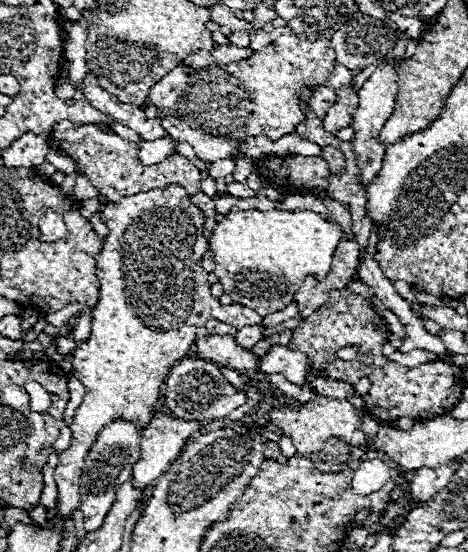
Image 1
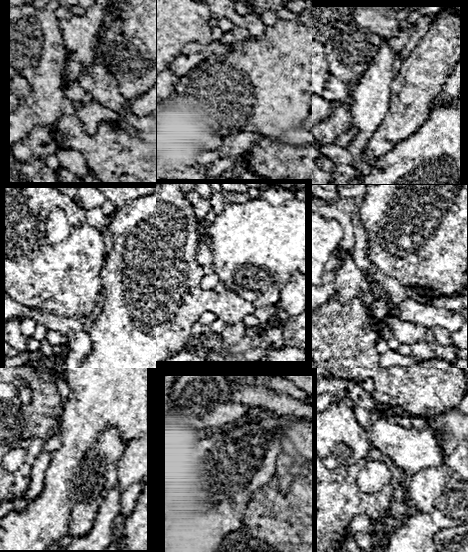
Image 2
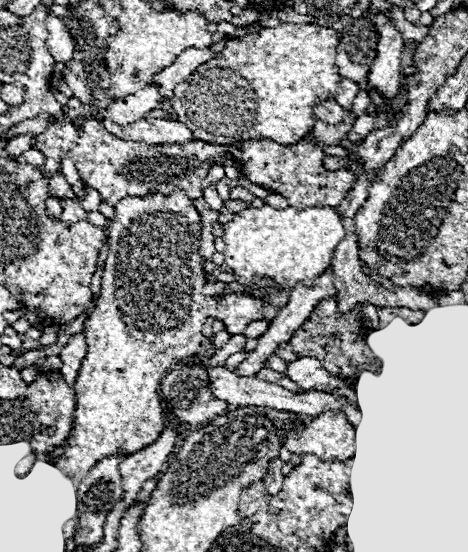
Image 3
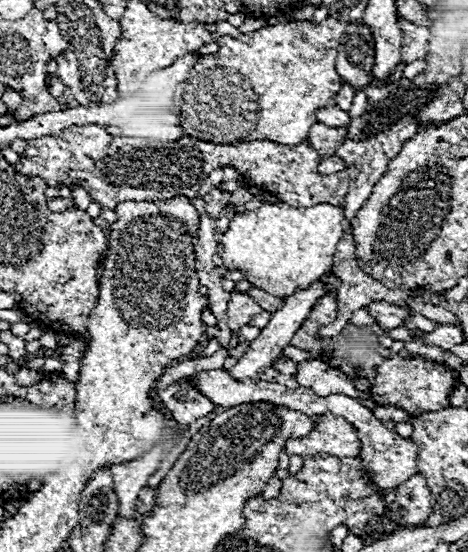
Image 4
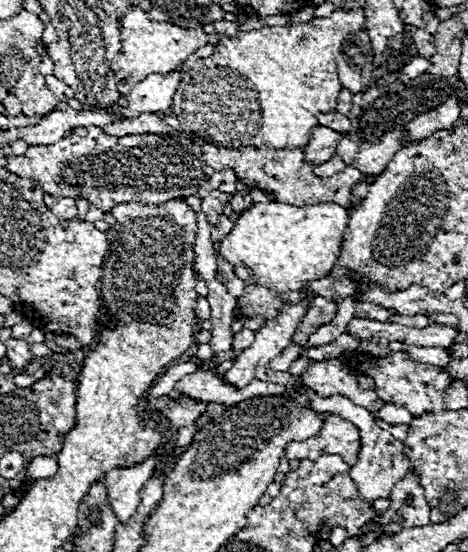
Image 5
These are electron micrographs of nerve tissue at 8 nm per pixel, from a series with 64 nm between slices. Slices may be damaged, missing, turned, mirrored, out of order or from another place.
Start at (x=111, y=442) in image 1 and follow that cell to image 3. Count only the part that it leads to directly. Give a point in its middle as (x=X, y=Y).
(x=99, y=492)

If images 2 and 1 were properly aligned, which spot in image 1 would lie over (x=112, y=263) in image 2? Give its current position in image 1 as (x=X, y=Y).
(x=108, y=259)

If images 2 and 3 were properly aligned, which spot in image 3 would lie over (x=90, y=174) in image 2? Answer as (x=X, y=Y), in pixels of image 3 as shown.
(x=80, y=177)

